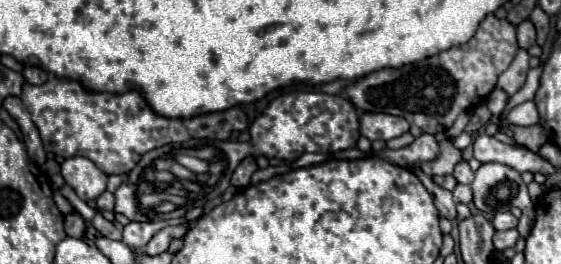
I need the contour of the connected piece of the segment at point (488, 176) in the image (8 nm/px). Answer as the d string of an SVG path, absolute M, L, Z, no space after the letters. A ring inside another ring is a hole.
M482 164L476 170L472 192L474 206L486 216L518 206L524 212L524 236L528 236L534 224L534 204L528 196L526 184L514 168L504 164Z

